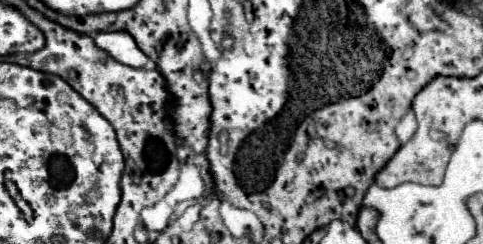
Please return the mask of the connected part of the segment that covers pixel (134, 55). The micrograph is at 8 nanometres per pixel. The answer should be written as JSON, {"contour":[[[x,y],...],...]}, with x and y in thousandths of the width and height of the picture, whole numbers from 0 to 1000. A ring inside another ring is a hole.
{"contour":[[[261,127],[244,135],[195,135],[195,176],[215,201],[228,234],[240,250],[269,266],[269,275],[294,275],[306,258],[306,234],[282,193],[277,160]]]}

